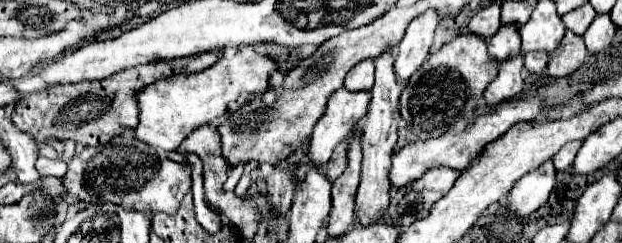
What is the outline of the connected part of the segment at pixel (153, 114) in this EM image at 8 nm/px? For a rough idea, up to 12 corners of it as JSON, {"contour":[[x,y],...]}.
{"contour":[[246,45],[138,93],[136,139],[174,151],[268,91],[276,59]]}

